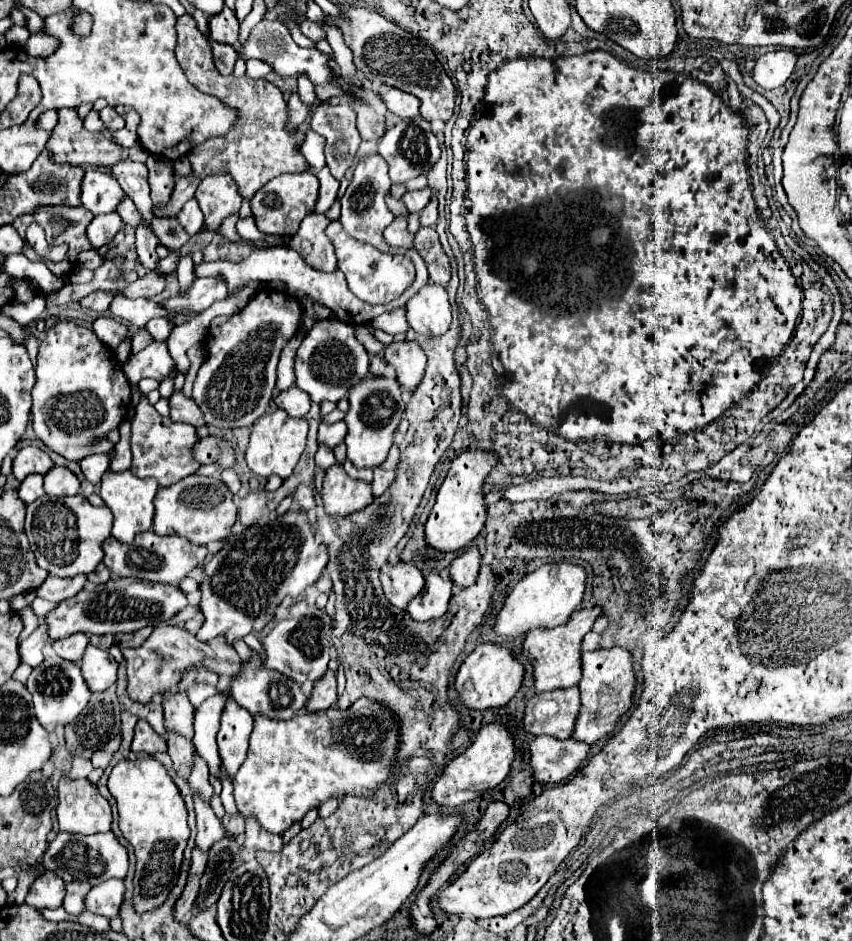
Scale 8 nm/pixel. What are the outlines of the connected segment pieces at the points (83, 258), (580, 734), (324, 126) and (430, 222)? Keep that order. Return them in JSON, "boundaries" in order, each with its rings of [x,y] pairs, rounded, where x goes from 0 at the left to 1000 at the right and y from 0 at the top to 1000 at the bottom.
{"boundaries":[[[[110,265],[96,267],[90,274],[92,283],[113,287],[121,281],[121,274]]],[[[719,688],[719,690],[701,690],[684,694],[682,700],[682,724],[680,724],[680,736],[682,736],[682,753],[675,766],[675,775],[670,779],[670,785],[680,790],[698,790],[708,783],[712,783],[731,758],[741,751],[741,739],[745,730],[745,717],[743,717],[743,698],[736,690]]],[[[377,109],[365,122],[365,137],[384,148],[384,177],[388,180],[388,186],[400,192],[405,182],[412,177],[424,152],[424,143],[417,133],[417,118],[410,109]]],[[[511,205],[506,207],[506,214],[499,218],[499,222],[494,224],[494,239],[499,241],[508,241],[513,237],[513,209]]]]}

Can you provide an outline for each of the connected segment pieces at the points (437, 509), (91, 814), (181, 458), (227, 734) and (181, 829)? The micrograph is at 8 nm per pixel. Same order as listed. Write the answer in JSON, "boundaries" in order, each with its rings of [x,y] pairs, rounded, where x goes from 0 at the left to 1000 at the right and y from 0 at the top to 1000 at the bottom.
{"boundaries":[[[[548,477],[548,479],[541,479],[539,486],[532,488],[529,498],[513,522],[513,532],[499,556],[501,581],[518,588],[529,588],[529,586],[543,583],[562,569],[569,556],[569,537],[567,537],[567,526],[562,526],[562,522],[567,518],[569,507],[581,494],[583,494],[583,486],[576,479]]],[[[74,824],[67,838],[67,870],[72,883],[107,887],[130,881],[130,858],[104,828],[81,828]]],[[[173,422],[163,426],[158,433],[158,443],[154,447],[154,479],[156,492],[154,501],[161,507],[182,507],[187,518],[198,518],[201,513],[212,511],[219,505],[231,503],[236,492],[227,486],[227,473],[231,471],[231,458],[222,450],[208,450],[198,443],[189,443]]],[[[266,739],[262,758],[259,758],[259,775],[255,781],[257,802],[262,815],[266,817],[269,826],[273,826],[281,813],[288,809],[292,781],[297,777],[297,762],[292,756],[281,751],[271,739]]],[[[180,804],[137,811],[128,824],[126,836],[140,860],[140,881],[161,909],[158,938],[163,947],[156,947],[156,966],[168,972],[187,966],[208,938],[215,904],[222,892],[219,860],[208,834],[194,815]]]]}

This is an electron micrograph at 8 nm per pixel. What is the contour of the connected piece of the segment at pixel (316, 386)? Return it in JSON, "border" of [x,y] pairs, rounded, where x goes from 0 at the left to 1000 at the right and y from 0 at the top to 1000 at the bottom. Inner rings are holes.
{"border":[[[372,341],[367,350],[358,356],[353,369],[349,371],[346,379],[346,399],[349,411],[365,420],[365,426],[391,426],[405,422],[405,418],[419,409],[428,399],[433,399],[433,375],[428,369],[417,360],[414,345],[391,341]]]}

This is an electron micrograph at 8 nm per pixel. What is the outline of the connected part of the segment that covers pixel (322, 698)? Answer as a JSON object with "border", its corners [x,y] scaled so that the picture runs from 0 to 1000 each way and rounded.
{"border":[[[384,711],[381,717],[367,726],[367,736],[358,747],[358,753],[365,758],[384,756],[386,751],[393,749],[393,745],[396,745],[396,724],[393,715]]]}

